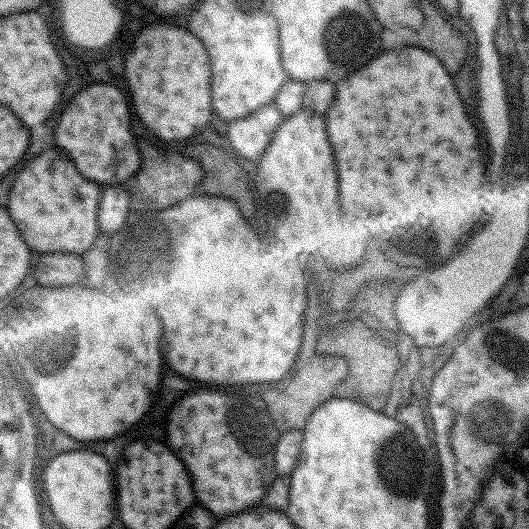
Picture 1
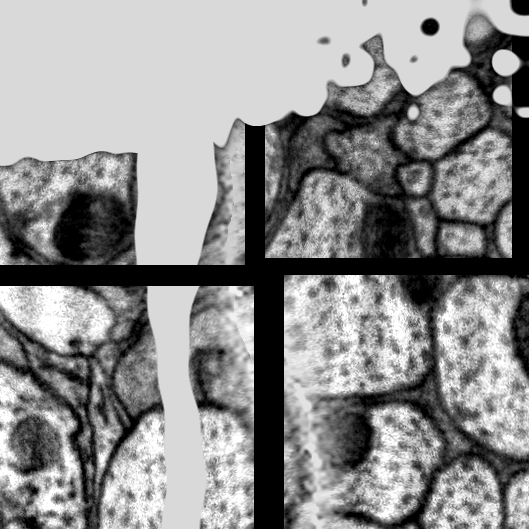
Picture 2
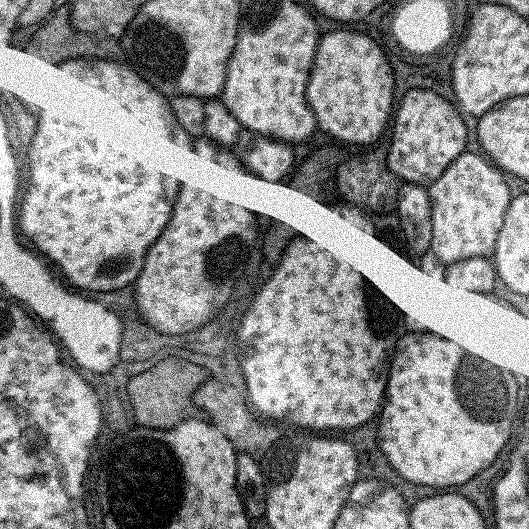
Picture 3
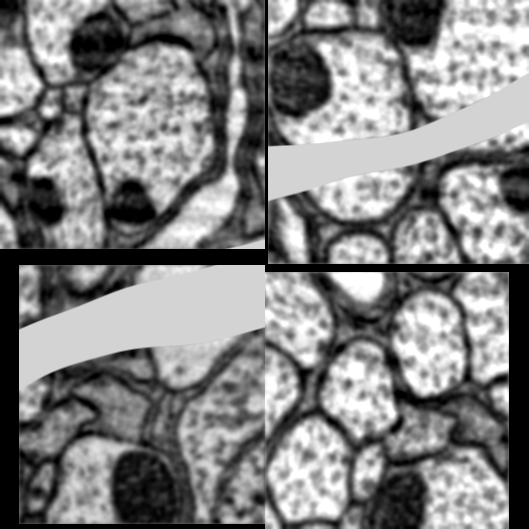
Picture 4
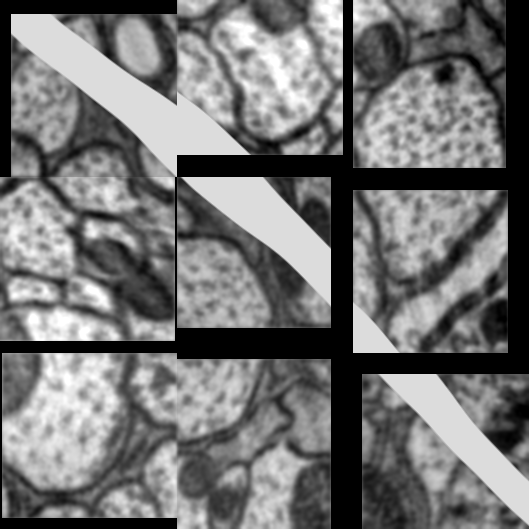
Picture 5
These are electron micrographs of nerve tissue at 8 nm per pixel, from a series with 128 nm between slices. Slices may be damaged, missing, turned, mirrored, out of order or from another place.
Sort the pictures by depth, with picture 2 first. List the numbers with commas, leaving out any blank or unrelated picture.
2, 1, 4, 3, 5

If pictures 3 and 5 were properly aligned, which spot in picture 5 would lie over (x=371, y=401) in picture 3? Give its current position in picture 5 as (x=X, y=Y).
(x=151, y=387)

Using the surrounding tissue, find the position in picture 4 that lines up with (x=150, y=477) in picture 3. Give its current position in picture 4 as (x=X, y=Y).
(x=138, y=490)

